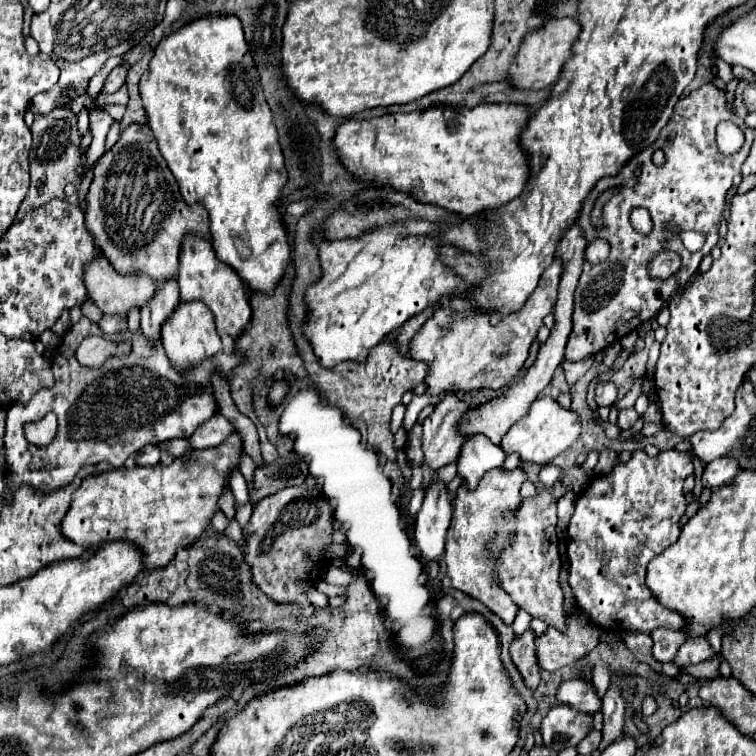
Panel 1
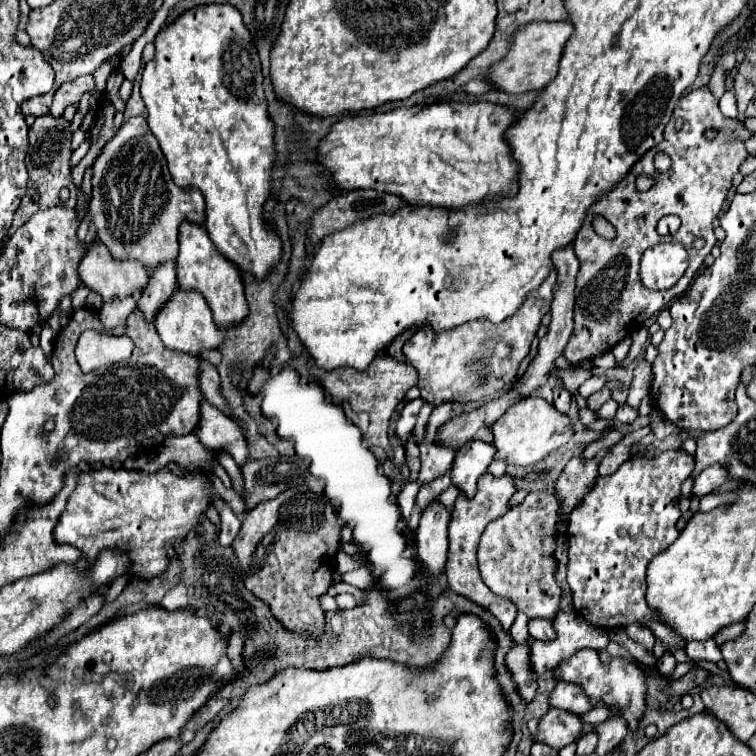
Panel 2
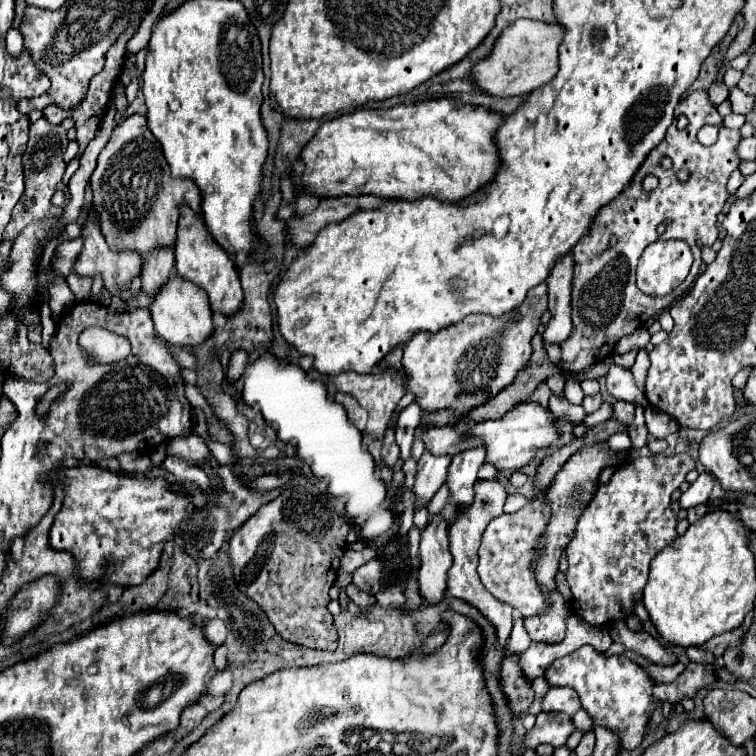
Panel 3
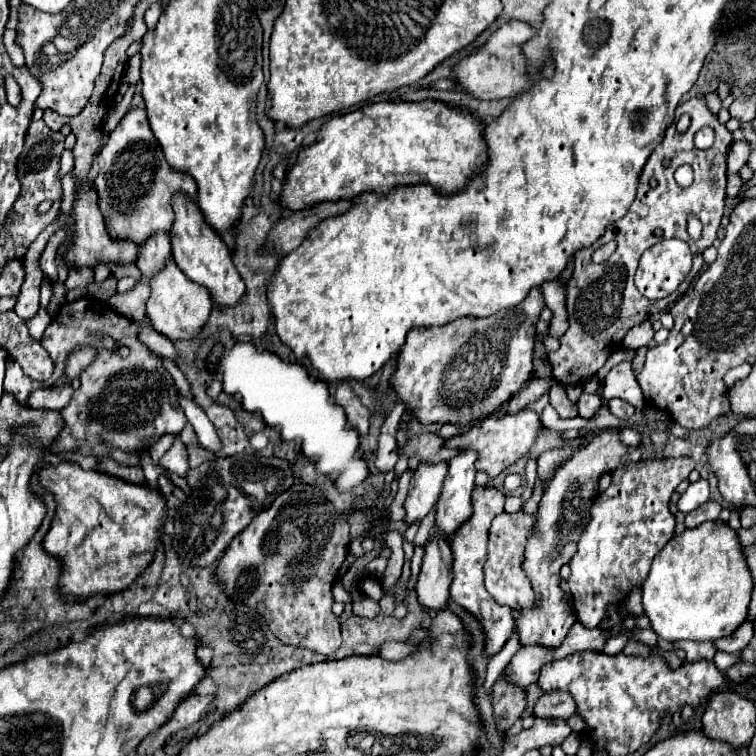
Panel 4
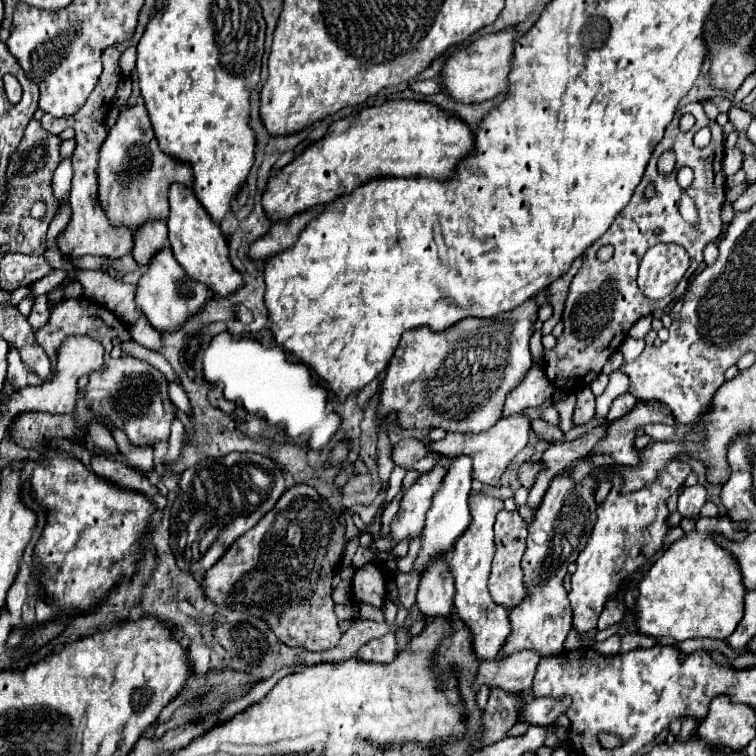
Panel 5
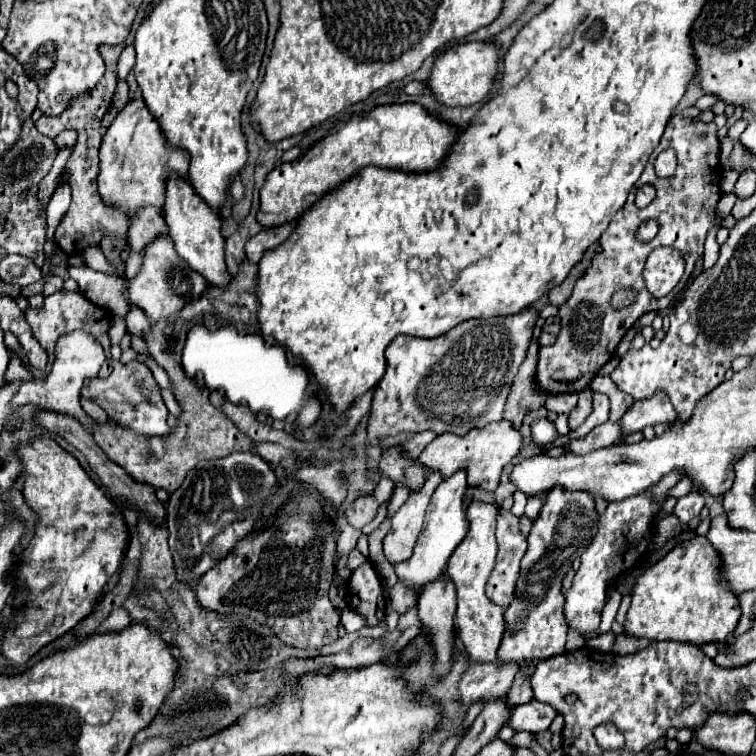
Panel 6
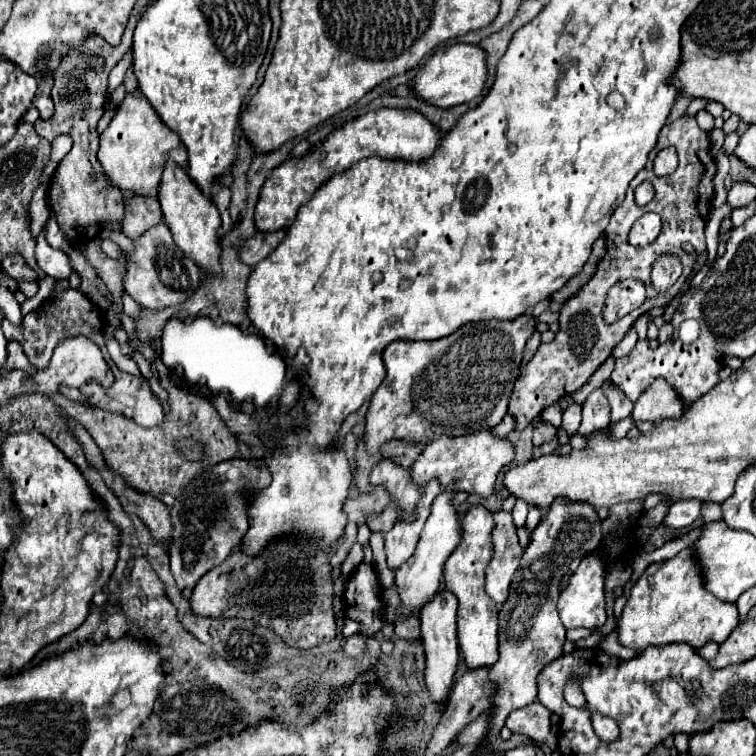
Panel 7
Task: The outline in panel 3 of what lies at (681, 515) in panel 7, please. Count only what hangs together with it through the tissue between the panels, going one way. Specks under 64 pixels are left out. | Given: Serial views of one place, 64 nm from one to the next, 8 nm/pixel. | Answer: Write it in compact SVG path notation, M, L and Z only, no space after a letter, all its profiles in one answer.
M702 472L696 478L696 482L692 482L690 488L680 496L680 506L692 508L692 506L698 506L698 504L706 504L714 484L716 484L716 476L710 474L710 472Z

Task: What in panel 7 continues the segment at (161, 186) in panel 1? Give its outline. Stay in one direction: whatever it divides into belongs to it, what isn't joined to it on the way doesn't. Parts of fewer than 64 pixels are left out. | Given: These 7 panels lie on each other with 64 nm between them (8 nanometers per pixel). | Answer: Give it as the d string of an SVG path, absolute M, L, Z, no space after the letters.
M136 90L126 94L124 102L118 106L116 116L108 124L108 128L100 134L100 150L98 160L104 168L104 176L110 186L120 192L130 192L138 196L152 196L158 200L158 186L168 160L178 166L188 166L188 152L184 144L180 144L178 136L168 132L166 124L156 116L154 108L148 104L146 96Z

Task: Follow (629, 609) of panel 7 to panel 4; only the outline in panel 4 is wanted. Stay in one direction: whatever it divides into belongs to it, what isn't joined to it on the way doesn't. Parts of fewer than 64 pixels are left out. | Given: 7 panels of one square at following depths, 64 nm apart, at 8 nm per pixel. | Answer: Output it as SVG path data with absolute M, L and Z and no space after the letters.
M714 520L704 522L696 528L688 528L684 534L670 540L662 552L654 558L648 580L642 584L642 604L644 612L650 618L652 630L664 642L692 640L692 642L710 642L722 636L730 636L748 616L748 604L752 598L752 574L738 540L736 530L728 522Z

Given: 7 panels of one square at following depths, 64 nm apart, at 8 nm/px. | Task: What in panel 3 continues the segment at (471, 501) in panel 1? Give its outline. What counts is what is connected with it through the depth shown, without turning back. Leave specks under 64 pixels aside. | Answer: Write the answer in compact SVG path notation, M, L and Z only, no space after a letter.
M478 480L474 484L474 502L470 506L464 506L458 510L452 526L450 526L450 554L454 558L452 568L448 570L448 592L460 600L466 600L468 604L476 606L498 630L498 640L504 646L510 630L512 630L512 606L496 600L480 582L476 566L478 566L478 546L480 546L480 536L488 522L500 514L504 514L504 502L506 502L506 486L500 480Z

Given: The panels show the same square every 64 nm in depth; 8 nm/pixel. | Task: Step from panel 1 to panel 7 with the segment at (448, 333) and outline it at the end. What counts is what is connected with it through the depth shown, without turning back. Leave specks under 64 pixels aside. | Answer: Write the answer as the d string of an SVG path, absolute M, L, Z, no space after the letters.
M518 316L514 320L486 320L470 322L458 328L454 334L444 336L432 342L412 342L412 340L394 340L386 346L382 358L386 366L386 378L370 400L366 414L366 448L370 454L376 454L380 446L392 438L404 438L408 442L428 444L436 436L464 436L476 428L496 426L502 422L514 382L520 374L520 362L524 354L526 340L534 332L532 316Z

